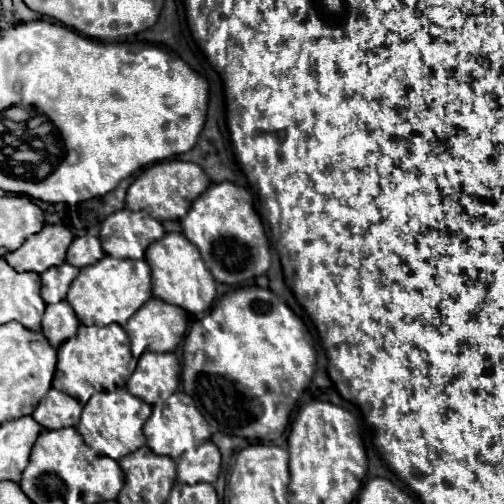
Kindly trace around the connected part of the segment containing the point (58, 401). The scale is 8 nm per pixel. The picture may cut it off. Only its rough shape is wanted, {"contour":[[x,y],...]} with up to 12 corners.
{"contour":[[57,389],[31,417],[45,429],[75,427],[83,405]]}

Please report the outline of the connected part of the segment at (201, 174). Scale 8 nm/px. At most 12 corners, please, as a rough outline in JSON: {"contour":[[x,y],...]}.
{"contour":[[187,161],[147,167],[125,205],[157,221],[183,219],[209,187]]}

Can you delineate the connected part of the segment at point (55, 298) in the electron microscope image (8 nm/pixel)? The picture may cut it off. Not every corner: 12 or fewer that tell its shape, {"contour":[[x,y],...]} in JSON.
{"contour":[[63,263],[41,273],[45,303],[65,299],[79,275],[77,267]]}

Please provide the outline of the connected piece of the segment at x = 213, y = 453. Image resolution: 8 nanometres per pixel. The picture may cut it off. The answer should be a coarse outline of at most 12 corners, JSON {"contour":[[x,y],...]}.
{"contour":[[205,441],[177,461],[177,481],[215,483],[219,449]]}

